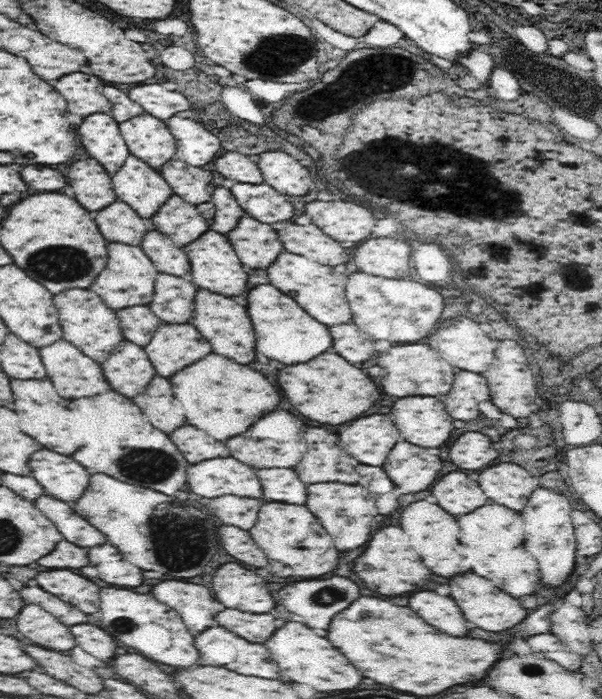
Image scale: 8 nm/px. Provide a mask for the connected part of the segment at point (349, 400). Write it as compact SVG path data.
M324 352L310 362L286 366L278 372L278 384L294 410L298 410L302 416L322 422L322 424L344 424L350 420L356 420L366 410L374 406L374 402L380 398L376 384L358 368L354 368L350 362L346 362L338 354Z

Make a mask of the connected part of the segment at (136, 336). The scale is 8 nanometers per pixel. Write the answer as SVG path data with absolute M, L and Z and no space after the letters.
M132 306L126 310L118 310L118 320L122 324L124 340L130 340L142 348L146 348L156 330L162 326L162 320L150 310L150 306Z

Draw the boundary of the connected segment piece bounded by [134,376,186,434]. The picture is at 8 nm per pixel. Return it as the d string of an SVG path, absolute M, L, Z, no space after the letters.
M156 376L136 398L134 402L144 410L148 420L154 428L172 434L180 426L186 424L186 418L182 416L180 408L174 408L174 396L172 396L172 382L164 376Z

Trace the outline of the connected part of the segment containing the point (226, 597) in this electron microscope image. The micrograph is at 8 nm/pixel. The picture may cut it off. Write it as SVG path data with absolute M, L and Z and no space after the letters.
M224 564L214 574L214 596L226 608L264 614L274 608L266 582L240 564Z

